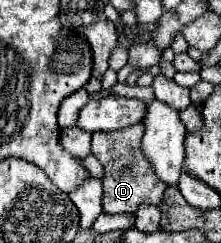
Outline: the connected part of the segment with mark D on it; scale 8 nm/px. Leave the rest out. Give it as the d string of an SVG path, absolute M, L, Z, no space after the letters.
M137 122L129 128L117 130L117 132L97 132L91 140L91 154L101 162L103 166L103 212L105 214L137 214L137 208L141 204L153 204L159 206L163 200L163 192L167 188L165 182L161 182L151 166L151 162L141 152L141 138L143 138L145 126L143 122Z

